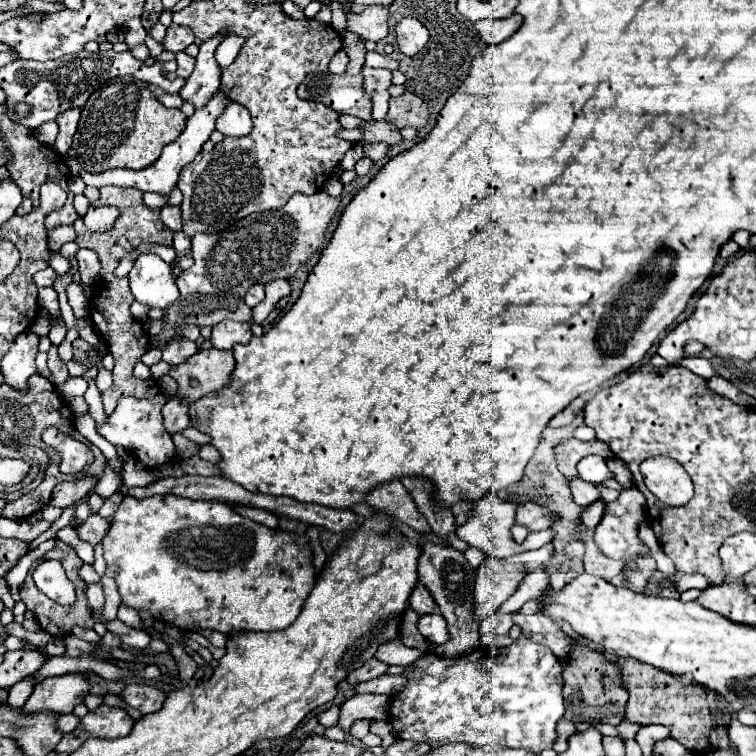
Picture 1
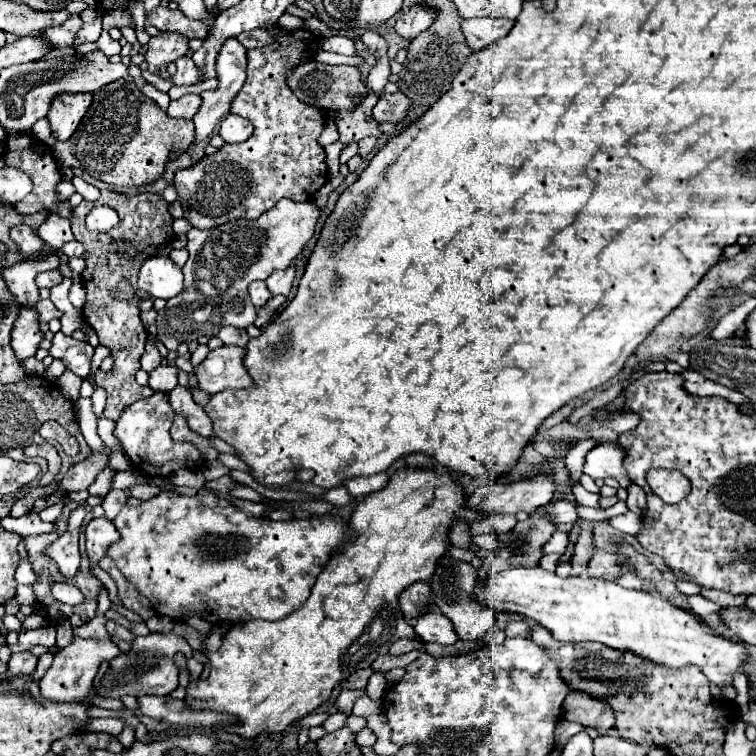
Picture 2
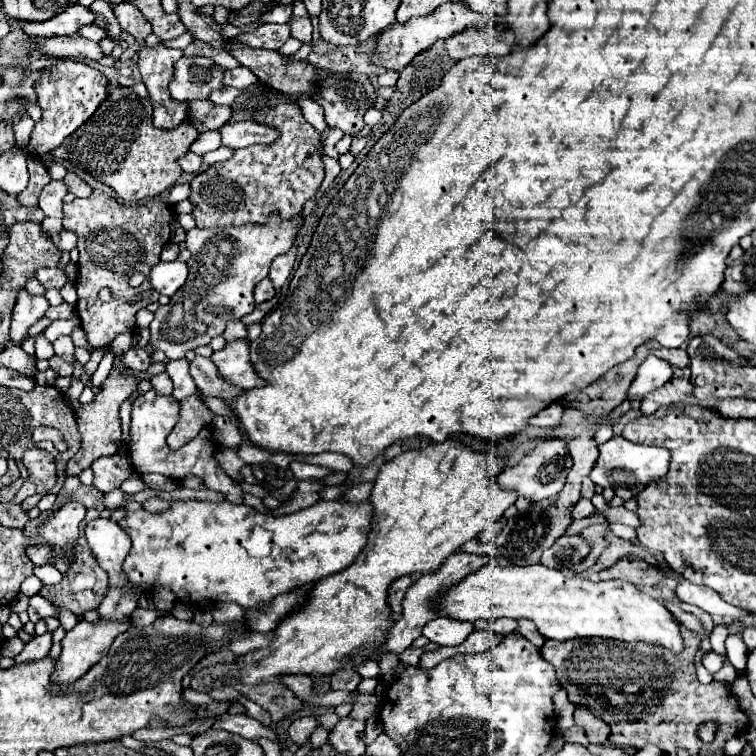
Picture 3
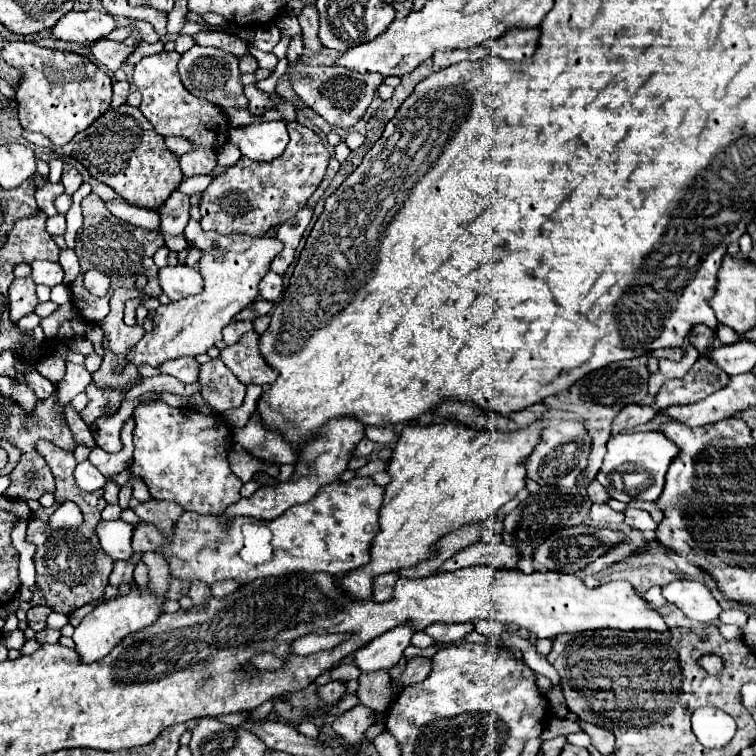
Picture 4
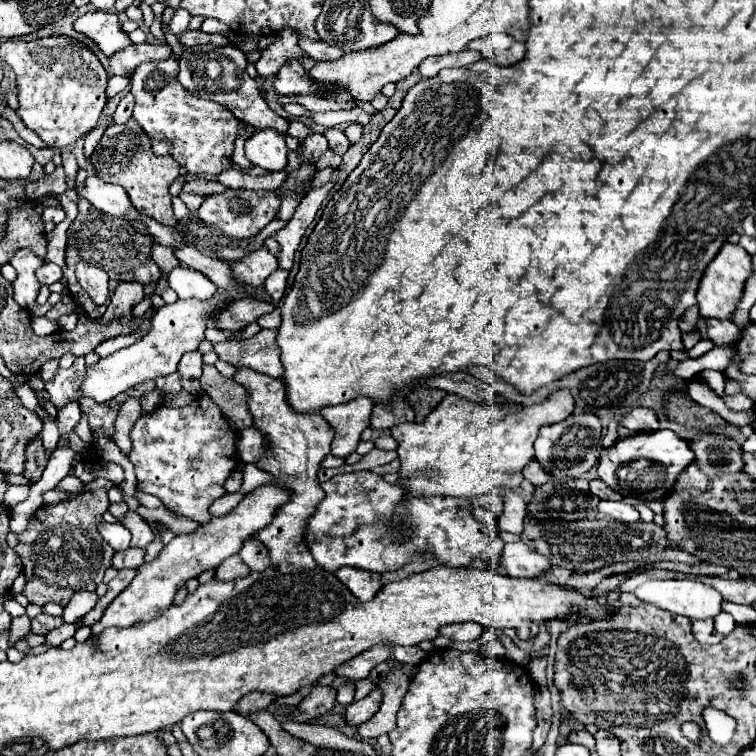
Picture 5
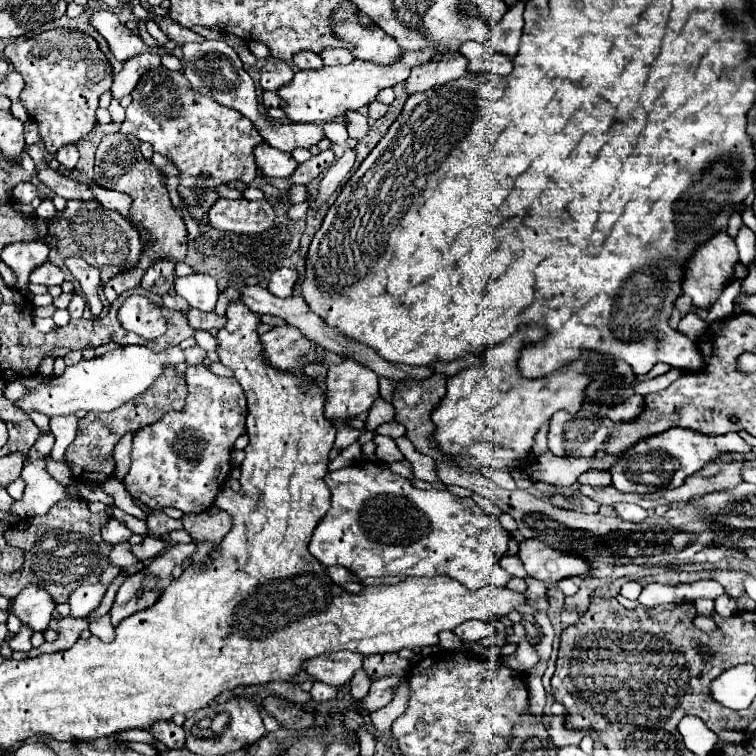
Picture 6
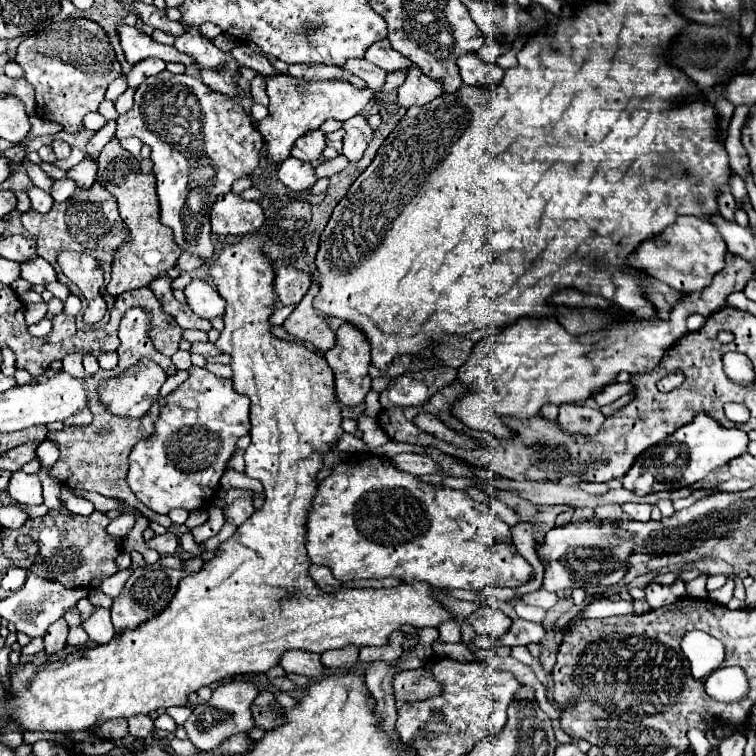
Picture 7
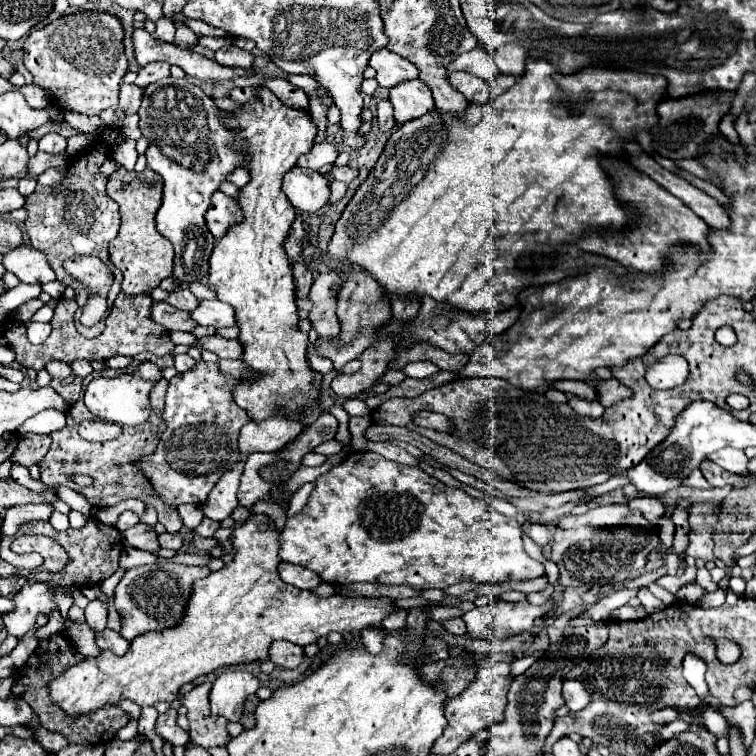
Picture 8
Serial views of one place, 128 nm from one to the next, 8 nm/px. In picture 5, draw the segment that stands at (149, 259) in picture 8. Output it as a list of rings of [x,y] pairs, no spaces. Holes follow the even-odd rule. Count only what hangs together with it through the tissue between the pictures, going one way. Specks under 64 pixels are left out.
[[[130,118],[126,124],[112,124],[104,130],[96,150],[90,156],[92,166],[96,168],[98,178],[104,182],[120,184],[136,210],[140,210],[146,216],[156,218],[162,224],[178,226],[176,218],[172,216],[172,196],[168,194],[170,184],[180,174],[180,164],[172,156],[156,156],[152,152],[152,138],[140,128],[136,118]],[[120,284],[114,294],[110,296],[110,306],[108,310],[104,312],[104,322],[100,324],[110,324],[110,320],[118,320],[118,318],[124,318],[124,320],[130,320],[132,316],[132,306],[138,304],[140,300],[144,300],[144,292],[142,292],[142,286],[140,284]]]

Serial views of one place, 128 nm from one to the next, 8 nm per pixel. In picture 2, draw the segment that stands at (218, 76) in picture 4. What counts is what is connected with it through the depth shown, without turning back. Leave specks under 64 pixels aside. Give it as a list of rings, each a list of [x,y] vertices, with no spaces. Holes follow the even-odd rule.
[[[182,56],[180,60],[176,60],[176,74],[172,76],[174,84],[196,84],[200,82],[200,72],[194,66],[190,56]]]

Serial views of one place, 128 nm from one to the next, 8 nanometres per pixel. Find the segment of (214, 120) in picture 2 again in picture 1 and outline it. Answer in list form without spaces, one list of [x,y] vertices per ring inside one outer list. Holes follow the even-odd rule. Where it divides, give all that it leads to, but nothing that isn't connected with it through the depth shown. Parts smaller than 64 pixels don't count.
[[[218,92],[214,98],[212,98],[212,104],[208,104],[208,108],[202,108],[202,110],[196,110],[192,118],[188,118],[186,122],[186,128],[184,132],[164,148],[164,152],[160,154],[160,160],[156,160],[156,164],[150,164],[148,168],[144,170],[106,170],[106,172],[100,172],[100,174],[88,174],[86,170],[80,172],[82,180],[88,184],[88,186],[96,186],[96,188],[102,188],[104,184],[114,184],[114,186],[132,186],[132,188],[138,188],[142,192],[156,192],[156,194],[162,194],[162,196],[170,196],[170,192],[176,188],[178,184],[178,178],[180,178],[180,172],[186,164],[192,162],[192,158],[200,152],[202,144],[208,140],[208,136],[212,134],[214,130],[214,120],[216,116],[224,110],[224,104],[228,102],[228,96]]]

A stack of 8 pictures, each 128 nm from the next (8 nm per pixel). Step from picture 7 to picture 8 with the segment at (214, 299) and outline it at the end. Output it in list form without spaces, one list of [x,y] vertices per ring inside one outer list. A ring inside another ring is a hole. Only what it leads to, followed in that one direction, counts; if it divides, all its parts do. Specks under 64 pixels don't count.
[[[200,300],[198,308],[192,312],[192,318],[202,326],[214,326],[214,328],[234,324],[232,306],[220,300]]]

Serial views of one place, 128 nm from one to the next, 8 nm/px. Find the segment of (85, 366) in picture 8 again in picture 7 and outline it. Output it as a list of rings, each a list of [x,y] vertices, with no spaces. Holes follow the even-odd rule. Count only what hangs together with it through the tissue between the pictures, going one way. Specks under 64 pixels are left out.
[[[76,352],[68,354],[68,356],[62,360],[62,364],[64,364],[64,370],[66,370],[66,372],[72,372],[74,376],[82,376],[82,374],[84,374],[82,354],[76,354]]]

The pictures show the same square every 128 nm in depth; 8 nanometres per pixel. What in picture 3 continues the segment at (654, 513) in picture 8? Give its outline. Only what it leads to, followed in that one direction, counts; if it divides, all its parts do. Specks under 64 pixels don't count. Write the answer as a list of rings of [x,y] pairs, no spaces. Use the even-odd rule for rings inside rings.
[[[580,498],[580,500],[576,502],[574,510],[572,510],[572,518],[574,518],[574,520],[578,520],[578,518],[588,518],[588,516],[592,516],[594,512],[596,512],[596,508],[592,506],[592,502],[586,500],[586,498]]]

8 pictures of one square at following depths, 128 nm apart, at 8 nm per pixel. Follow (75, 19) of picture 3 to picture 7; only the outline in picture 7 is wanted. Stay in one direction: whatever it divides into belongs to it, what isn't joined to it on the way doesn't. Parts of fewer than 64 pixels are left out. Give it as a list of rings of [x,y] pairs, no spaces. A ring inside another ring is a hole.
[[[120,24],[116,30],[118,30],[118,38],[120,38],[120,46],[124,50],[124,56],[130,64],[136,64],[136,62],[152,58],[152,56],[166,60],[166,62],[182,62],[186,66],[194,64],[194,60],[190,56],[184,56],[174,46],[164,46],[164,44],[154,42],[148,34],[140,32],[134,26]]]

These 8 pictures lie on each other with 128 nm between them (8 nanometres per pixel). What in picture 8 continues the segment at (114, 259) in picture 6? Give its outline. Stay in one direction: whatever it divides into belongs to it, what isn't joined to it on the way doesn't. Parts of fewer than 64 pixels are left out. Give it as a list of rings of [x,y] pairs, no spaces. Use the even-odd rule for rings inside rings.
[[[98,142],[98,144],[94,144],[94,146],[90,146],[90,148],[86,148],[86,150],[82,150],[80,154],[76,154],[76,156],[72,156],[72,158],[70,158],[70,164],[68,164],[68,172],[66,172],[66,176],[64,176],[64,180],[68,182],[68,188],[66,188],[66,190],[62,190],[60,194],[52,194],[52,188],[50,188],[50,186],[40,186],[40,184],[38,184],[38,186],[36,186],[36,192],[34,192],[32,196],[28,196],[28,198],[26,198],[26,204],[24,204],[24,210],[28,212],[28,216],[26,216],[26,220],[24,220],[24,230],[26,230],[26,234],[30,236],[30,244],[32,244],[32,248],[36,248],[36,250],[40,250],[40,252],[42,252],[42,254],[44,254],[44,256],[48,258],[48,262],[50,262],[50,266],[52,266],[52,270],[54,270],[55,272],[56,280],[58,280],[60,283],[64,284],[65,286],[70,286],[74,288],[74,282],[76,282],[76,280],[74,280],[74,278],[72,278],[71,276],[68,276],[68,274],[66,274],[66,272],[62,270],[62,262],[64,262],[64,260],[66,260],[68,256],[74,256],[74,254],[92,254],[92,256],[99,256],[100,259],[113,272],[115,277],[114,277],[113,285],[107,297],[108,311],[104,316],[104,329],[105,329],[105,320],[112,309],[114,300],[116,299],[118,293],[121,291],[121,281],[123,278],[120,270],[118,270],[110,261],[109,254],[108,254],[108,244],[110,244],[110,240],[114,240],[114,238],[118,236],[118,230],[120,230],[120,214],[118,214],[118,204],[116,204],[116,202],[114,202],[114,200],[112,200],[112,198],[110,198],[108,194],[106,194],[106,188],[104,188],[104,186],[106,186],[106,178],[96,178],[96,176],[94,176],[94,174],[98,172],[98,168],[100,168],[100,166],[104,164],[104,160],[106,160],[106,158],[108,158],[108,146],[106,146],[106,144],[102,144],[102,142]]]

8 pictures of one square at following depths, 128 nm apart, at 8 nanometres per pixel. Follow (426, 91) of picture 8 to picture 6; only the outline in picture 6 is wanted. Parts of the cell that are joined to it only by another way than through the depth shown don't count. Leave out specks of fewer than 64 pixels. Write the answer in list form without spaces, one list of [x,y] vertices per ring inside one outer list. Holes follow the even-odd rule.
[[[460,52],[446,54],[438,62],[426,62],[416,68],[412,68],[412,74],[406,80],[406,92],[424,92],[432,86],[446,84],[450,80],[456,80],[464,76],[468,70],[468,60]]]

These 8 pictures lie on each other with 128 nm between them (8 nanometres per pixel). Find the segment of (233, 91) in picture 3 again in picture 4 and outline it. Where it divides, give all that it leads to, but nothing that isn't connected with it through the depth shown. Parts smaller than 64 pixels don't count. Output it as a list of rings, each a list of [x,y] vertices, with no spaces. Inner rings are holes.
[[[256,84],[246,85],[244,91],[249,100],[249,108],[253,108],[254,115],[263,115],[282,103],[282,98],[279,94],[274,93],[268,97],[268,94],[259,90]]]

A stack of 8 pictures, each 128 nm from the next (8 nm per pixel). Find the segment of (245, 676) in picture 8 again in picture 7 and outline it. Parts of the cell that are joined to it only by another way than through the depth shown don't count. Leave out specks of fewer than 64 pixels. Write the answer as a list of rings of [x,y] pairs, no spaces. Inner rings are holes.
[[[232,680],[232,682],[224,682],[224,684],[216,686],[212,698],[206,704],[194,706],[190,718],[184,722],[184,728],[188,732],[188,740],[196,748],[208,752],[208,750],[218,748],[224,740],[228,740],[234,734],[254,730],[256,722],[252,718],[250,706],[256,700],[256,696],[258,696],[258,688],[246,680]]]

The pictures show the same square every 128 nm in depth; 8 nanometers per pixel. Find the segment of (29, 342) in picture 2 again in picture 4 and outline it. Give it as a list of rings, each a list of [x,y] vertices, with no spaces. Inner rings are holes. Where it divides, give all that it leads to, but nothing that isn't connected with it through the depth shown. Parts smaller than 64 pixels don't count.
[[[18,278],[12,282],[8,298],[10,298],[10,320],[18,322],[22,316],[28,316],[34,312],[38,300],[34,292],[36,284],[32,278]]]

